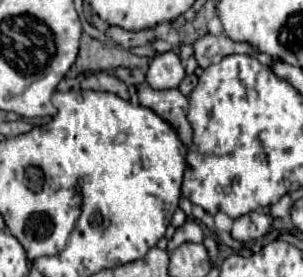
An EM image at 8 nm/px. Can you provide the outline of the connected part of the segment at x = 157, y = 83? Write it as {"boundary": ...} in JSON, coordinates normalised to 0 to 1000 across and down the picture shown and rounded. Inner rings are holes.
{"boundary":[[[571,184],[512,199],[498,213],[492,256],[485,256],[485,300],[505,321],[578,321],[611,278],[611,242],[597,235],[591,199]]]}

